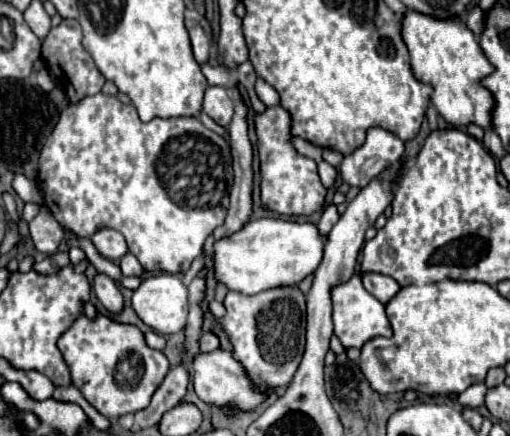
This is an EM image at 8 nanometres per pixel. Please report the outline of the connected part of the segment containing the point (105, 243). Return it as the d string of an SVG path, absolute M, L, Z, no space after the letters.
M100 229L90 239L94 247L98 249L98 253L110 261L116 261L128 253L124 237L114 229Z

